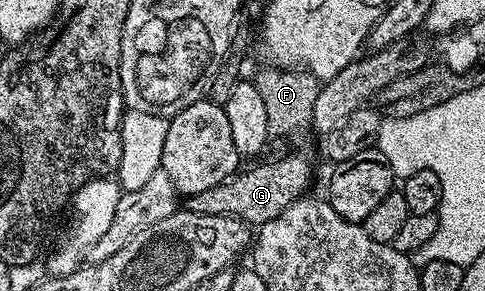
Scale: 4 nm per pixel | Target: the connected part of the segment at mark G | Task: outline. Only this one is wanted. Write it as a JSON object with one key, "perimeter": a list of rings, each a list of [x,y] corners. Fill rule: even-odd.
{"perimeter":[[[282,157],[279,161],[266,161],[263,165],[245,169],[216,187],[208,187],[208,191],[185,198],[185,208],[200,215],[235,217],[248,227],[257,227],[268,223],[268,219],[276,219],[276,215],[309,190],[306,188],[310,185],[310,169],[302,157]]]}

